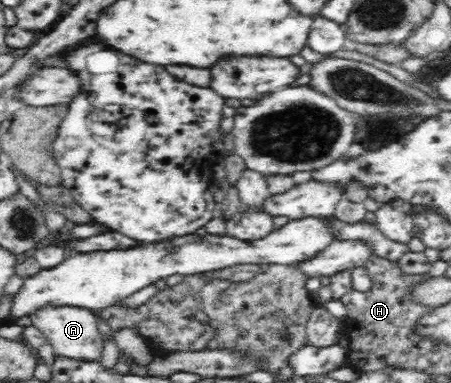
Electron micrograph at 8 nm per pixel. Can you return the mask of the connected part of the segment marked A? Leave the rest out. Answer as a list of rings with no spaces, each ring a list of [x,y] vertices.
[[[78,307],[44,308],[32,315],[28,322],[38,327],[53,348],[56,357],[77,360],[77,362],[100,361],[104,352],[104,339],[98,330],[98,320],[92,310]]]

